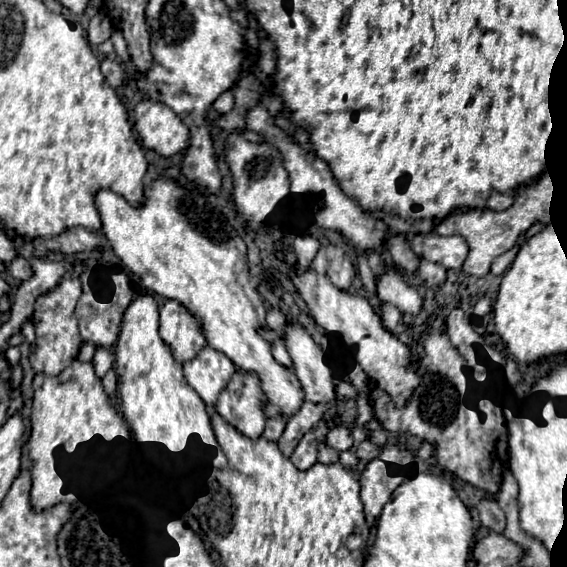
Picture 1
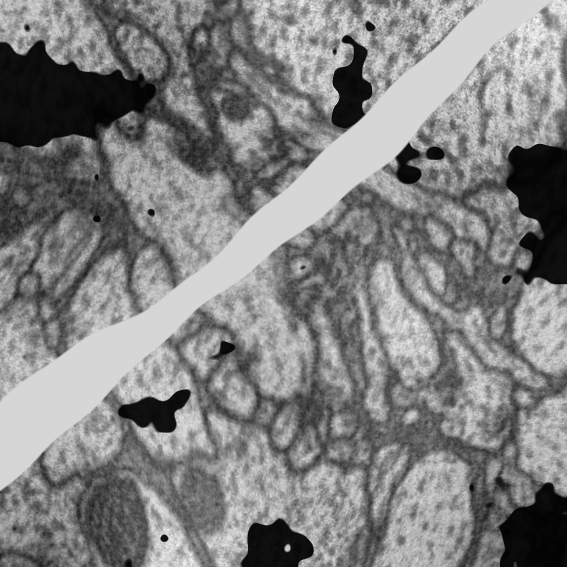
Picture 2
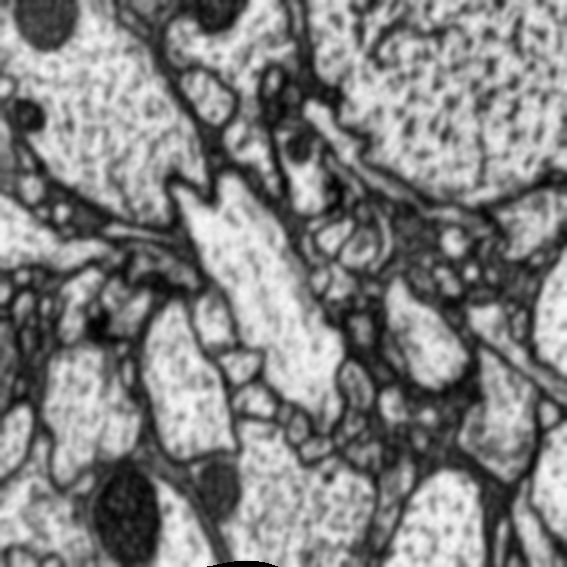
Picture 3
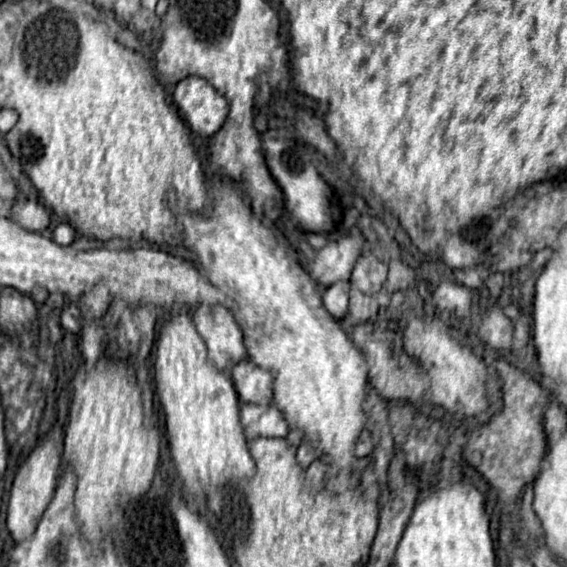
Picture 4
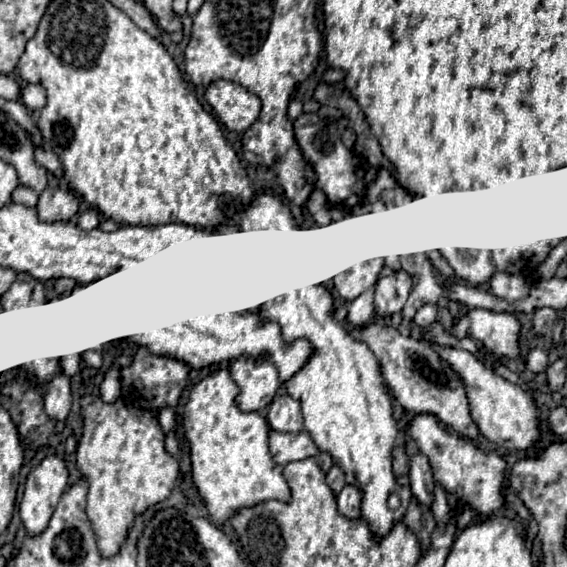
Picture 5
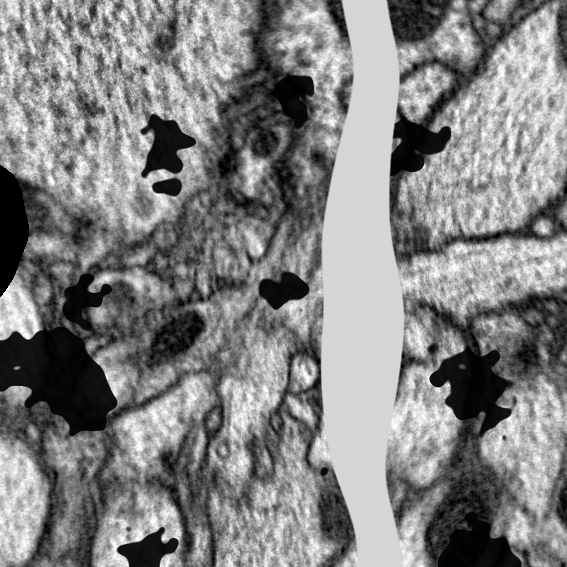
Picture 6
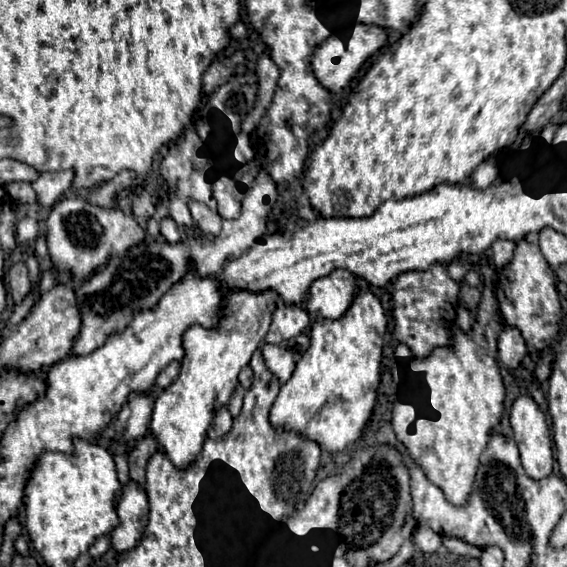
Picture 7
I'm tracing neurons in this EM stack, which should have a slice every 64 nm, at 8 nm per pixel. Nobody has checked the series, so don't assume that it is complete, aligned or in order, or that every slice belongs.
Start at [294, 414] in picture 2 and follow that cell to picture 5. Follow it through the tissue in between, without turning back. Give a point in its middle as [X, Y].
[335, 480]

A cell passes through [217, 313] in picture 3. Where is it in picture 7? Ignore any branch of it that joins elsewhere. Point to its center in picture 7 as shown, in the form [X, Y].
[330, 295]

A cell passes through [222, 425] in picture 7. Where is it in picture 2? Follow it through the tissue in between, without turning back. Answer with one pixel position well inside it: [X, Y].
[305, 450]

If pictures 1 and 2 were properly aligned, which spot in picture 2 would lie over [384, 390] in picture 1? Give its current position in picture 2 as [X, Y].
[394, 360]

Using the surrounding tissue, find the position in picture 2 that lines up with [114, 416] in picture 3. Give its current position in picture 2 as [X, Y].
[92, 428]

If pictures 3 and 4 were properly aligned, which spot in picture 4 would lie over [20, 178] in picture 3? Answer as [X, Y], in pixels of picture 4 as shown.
[21, 204]

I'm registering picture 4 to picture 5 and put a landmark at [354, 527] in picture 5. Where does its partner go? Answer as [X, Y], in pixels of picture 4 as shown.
[316, 506]

